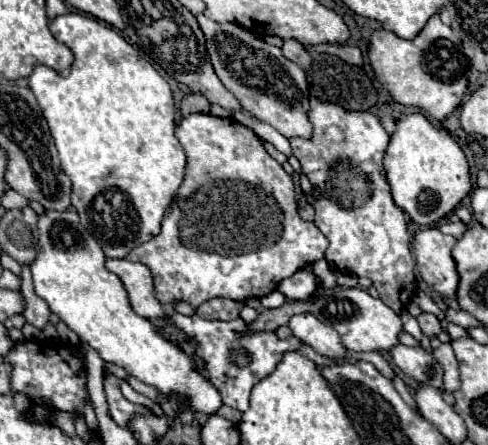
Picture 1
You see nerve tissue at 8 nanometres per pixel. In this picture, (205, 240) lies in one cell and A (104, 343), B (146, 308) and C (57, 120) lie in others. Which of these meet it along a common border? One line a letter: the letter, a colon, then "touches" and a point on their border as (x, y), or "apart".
A: apart
B: touches (152, 280)
C: touches (176, 192)

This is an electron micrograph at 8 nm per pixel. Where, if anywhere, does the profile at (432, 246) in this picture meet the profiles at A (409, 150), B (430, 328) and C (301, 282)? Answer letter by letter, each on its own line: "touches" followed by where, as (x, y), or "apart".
A: touches (427, 226)
B: apart
C: apart

